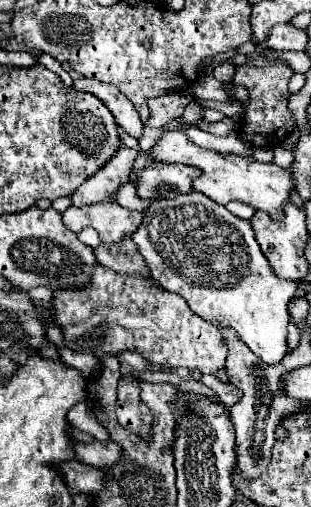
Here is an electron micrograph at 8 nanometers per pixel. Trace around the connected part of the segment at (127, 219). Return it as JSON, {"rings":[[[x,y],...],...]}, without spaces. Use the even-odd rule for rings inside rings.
{"rings":[[[101,202],[85,208],[69,206],[63,212],[63,224],[71,232],[77,234],[85,226],[91,226],[99,232],[101,240],[107,244],[119,242],[127,232],[135,232],[139,228],[141,218],[143,218],[141,212],[127,210],[117,202]]]}

